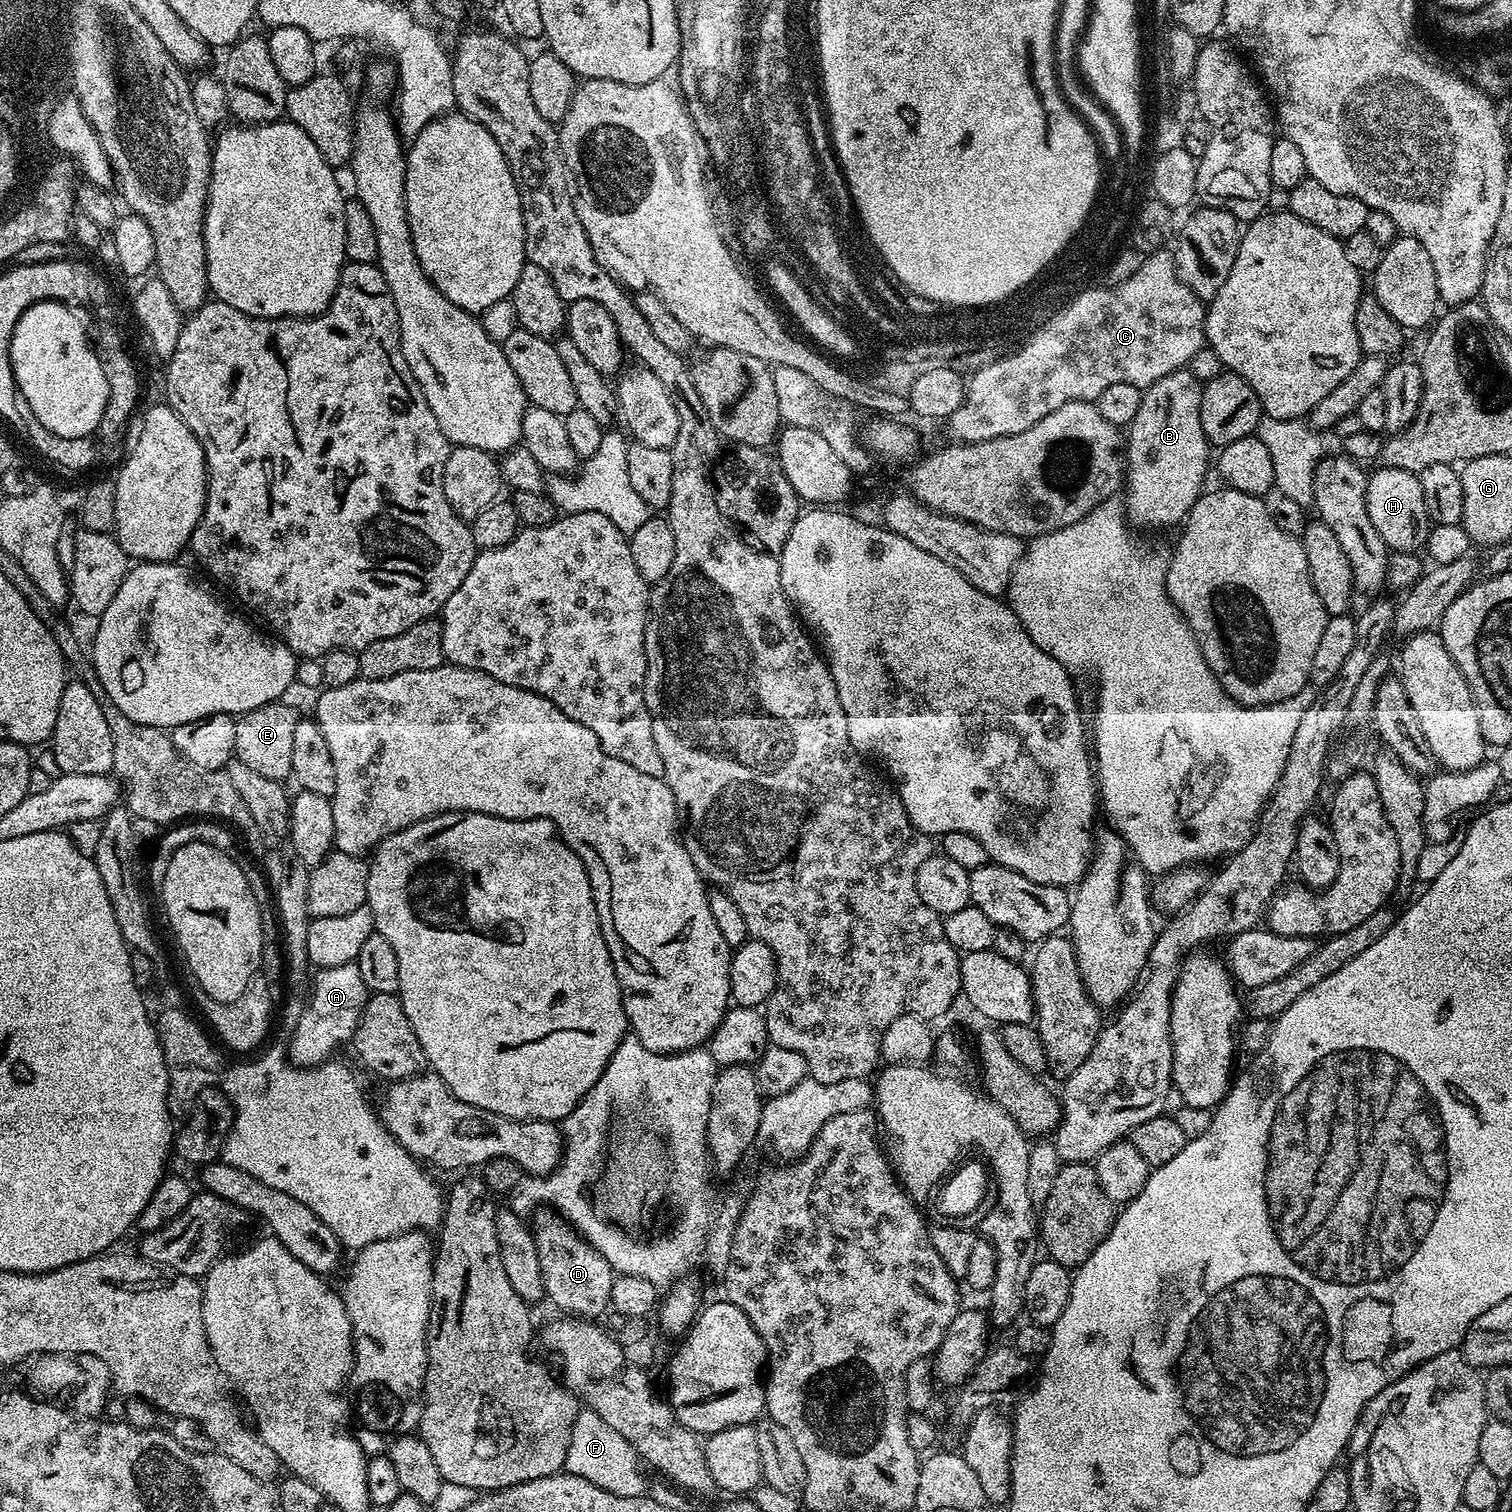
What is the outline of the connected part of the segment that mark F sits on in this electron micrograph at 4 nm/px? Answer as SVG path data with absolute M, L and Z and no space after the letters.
M581 1409L575 1419L574 1429L571 1430L570 1447L563 1469L576 1477L586 1478L619 1497L638 1497L647 1491L646 1480L638 1471L638 1466L640 1467L639 1456L622 1434L618 1434L596 1411Z

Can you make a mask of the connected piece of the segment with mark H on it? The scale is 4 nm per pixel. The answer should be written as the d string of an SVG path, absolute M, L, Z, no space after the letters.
M1383 466L1377 467L1377 472L1374 471L1368 478L1368 513L1370 514L1370 522L1374 522L1374 530L1378 530L1378 534L1382 538L1382 542L1392 552L1414 552L1419 553L1421 549L1428 543L1428 533L1430 531L1430 521L1426 514L1426 502L1422 502L1422 486L1420 485L1420 478L1417 473L1407 472L1406 470L1398 470L1397 468L1385 468Z

